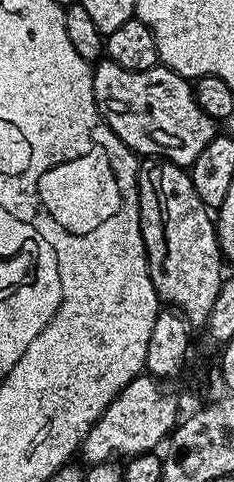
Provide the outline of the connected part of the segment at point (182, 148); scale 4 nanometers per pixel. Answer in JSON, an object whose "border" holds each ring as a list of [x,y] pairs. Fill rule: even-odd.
{"border":[[[110,60],[100,61],[93,70],[93,92],[95,93],[95,106],[99,109],[99,115],[109,124],[109,128],[113,131],[113,133],[115,133],[117,137],[130,148],[130,150],[135,151],[136,155],[150,156],[155,160],[166,160],[168,162],[172,162],[173,164],[177,164],[178,166],[189,168],[193,163],[195,163],[197,156],[201,156],[201,148],[205,148],[205,144],[209,144],[215,139],[217,133],[217,127],[215,127],[217,126],[216,119],[205,116],[205,112],[201,112],[201,108],[195,99],[195,91],[192,83],[188,81],[188,79],[178,75],[177,72],[168,70],[166,66],[162,64],[154,66],[151,70],[133,74],[131,71],[121,68],[117,64],[113,64]]]}

